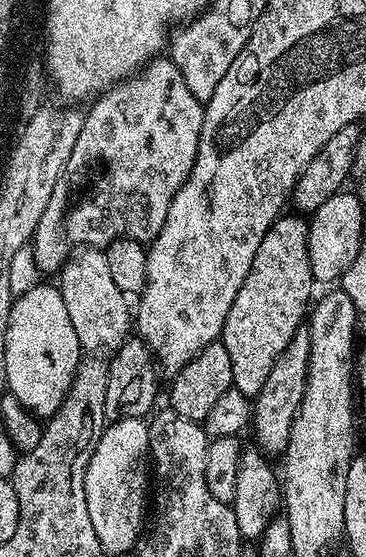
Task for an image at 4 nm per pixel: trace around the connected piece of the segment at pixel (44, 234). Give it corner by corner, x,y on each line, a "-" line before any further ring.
160,55
147,62
138,73
120,81
98,94
94,98
91,110
86,110
81,135
77,135
77,143
73,143
73,151
53,187
53,195
49,199
49,207
45,207
45,215
41,215
41,223
36,227
35,234
31,240
35,263
42,273
56,274
66,261
66,254
63,249
74,250
78,247
106,247
118,237
131,237
135,241
149,243
159,234
161,227
165,223
165,215
169,215
169,203
173,203
173,195
183,186
183,180
191,174
193,163
197,159
197,147
201,139
201,127
203,126
204,102
197,100
193,91
189,91
185,78
181,76
181,71
171,61
170,56

